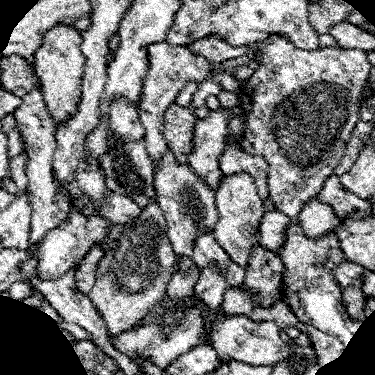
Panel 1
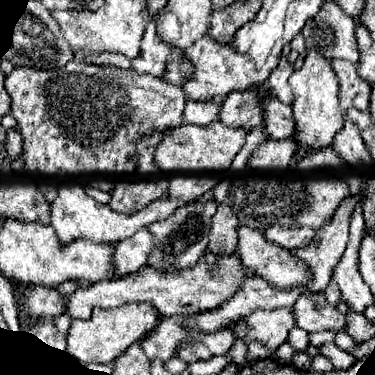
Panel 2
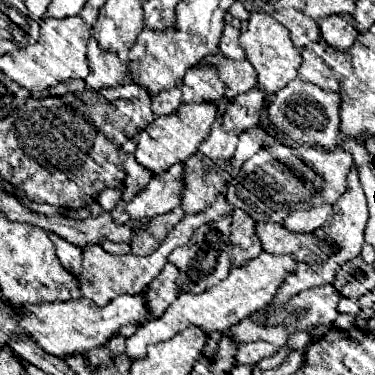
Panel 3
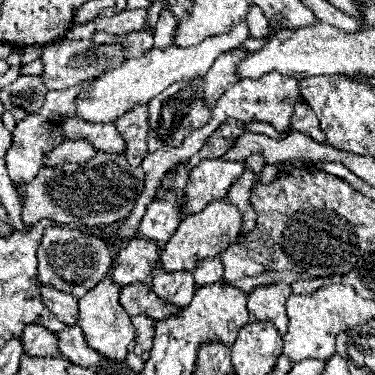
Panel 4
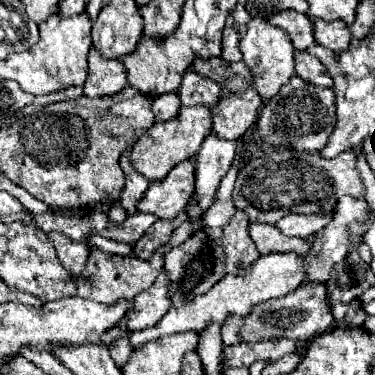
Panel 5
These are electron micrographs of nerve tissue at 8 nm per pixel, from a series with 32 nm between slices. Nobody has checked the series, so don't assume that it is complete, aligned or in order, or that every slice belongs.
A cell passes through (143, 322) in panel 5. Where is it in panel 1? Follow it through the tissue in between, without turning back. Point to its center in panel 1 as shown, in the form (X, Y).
(122, 113)

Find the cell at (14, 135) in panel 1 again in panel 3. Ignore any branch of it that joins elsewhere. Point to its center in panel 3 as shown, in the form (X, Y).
(246, 354)

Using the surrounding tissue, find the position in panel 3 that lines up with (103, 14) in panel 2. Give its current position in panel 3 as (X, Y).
(42, 45)

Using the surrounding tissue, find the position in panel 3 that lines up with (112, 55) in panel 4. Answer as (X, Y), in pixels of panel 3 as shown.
(264, 320)

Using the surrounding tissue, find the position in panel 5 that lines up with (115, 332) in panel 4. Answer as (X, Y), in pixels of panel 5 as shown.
(259, 43)

